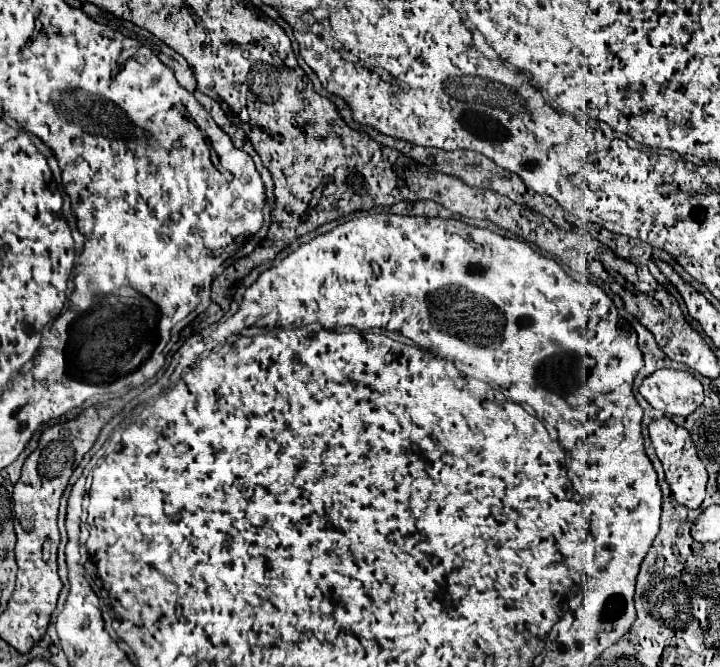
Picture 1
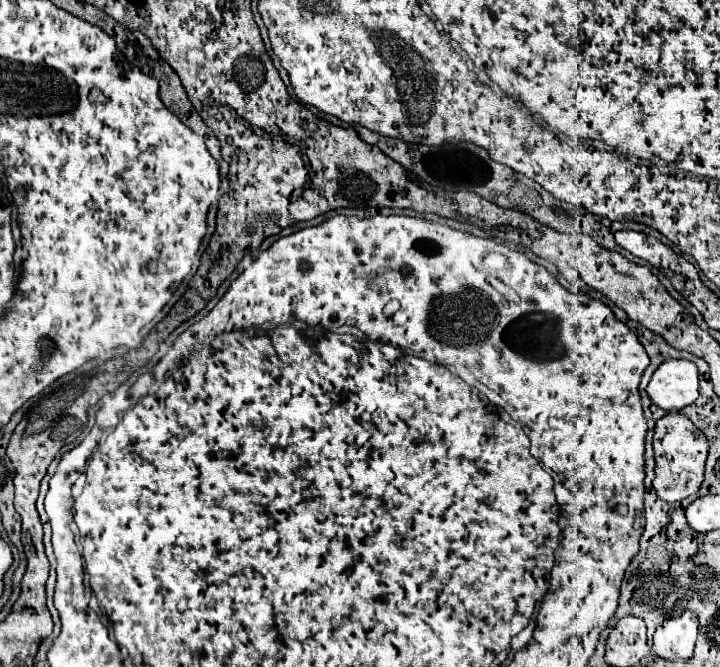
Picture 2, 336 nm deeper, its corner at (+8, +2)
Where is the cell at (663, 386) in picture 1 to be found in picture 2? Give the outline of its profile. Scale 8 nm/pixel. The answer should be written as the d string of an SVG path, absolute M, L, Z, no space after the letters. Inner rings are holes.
M664 360L648 384L648 396L662 410L680 412L698 398L698 368L690 360Z

